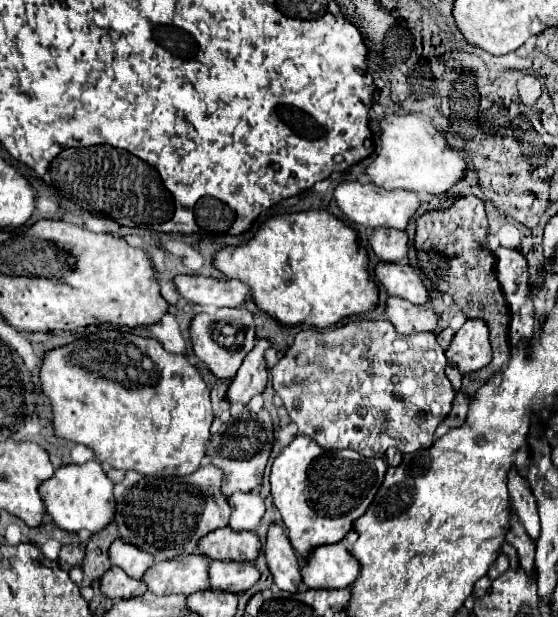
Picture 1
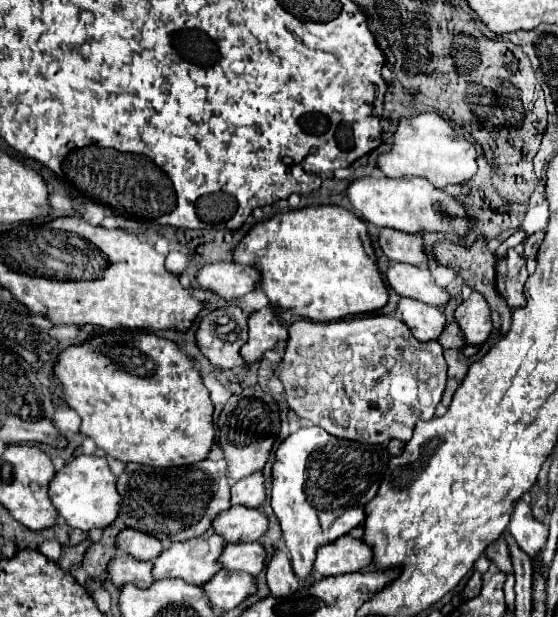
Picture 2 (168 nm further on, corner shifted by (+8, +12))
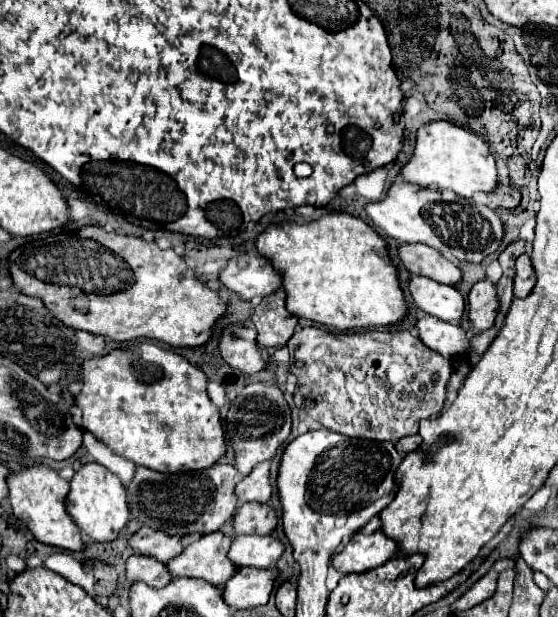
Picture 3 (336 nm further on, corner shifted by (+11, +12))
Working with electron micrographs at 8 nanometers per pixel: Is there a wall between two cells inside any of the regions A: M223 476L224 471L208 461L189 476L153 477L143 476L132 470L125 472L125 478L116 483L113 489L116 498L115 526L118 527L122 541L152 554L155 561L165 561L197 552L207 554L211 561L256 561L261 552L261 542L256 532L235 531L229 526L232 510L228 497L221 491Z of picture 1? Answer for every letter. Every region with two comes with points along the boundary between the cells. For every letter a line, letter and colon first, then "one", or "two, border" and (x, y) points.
A: two, border (228, 525), (217, 527), (201, 538), (198, 541), (198, 551)

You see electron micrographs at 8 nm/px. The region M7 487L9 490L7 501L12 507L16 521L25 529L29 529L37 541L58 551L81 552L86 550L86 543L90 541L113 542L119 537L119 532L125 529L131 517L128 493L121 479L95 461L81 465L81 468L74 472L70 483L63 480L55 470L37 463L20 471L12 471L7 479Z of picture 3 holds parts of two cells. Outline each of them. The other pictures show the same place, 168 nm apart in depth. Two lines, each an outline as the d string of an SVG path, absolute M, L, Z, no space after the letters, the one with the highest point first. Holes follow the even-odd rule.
M95 461L81 465L81 468L74 472L69 495L66 497L66 511L87 542L115 541L131 517L128 493L121 479Z
M37 463L20 471L12 471L7 479L7 487L7 501L12 507L16 521L25 529L29 529L37 541L68 553L86 550L87 540L66 511L70 483L63 480L58 472Z

